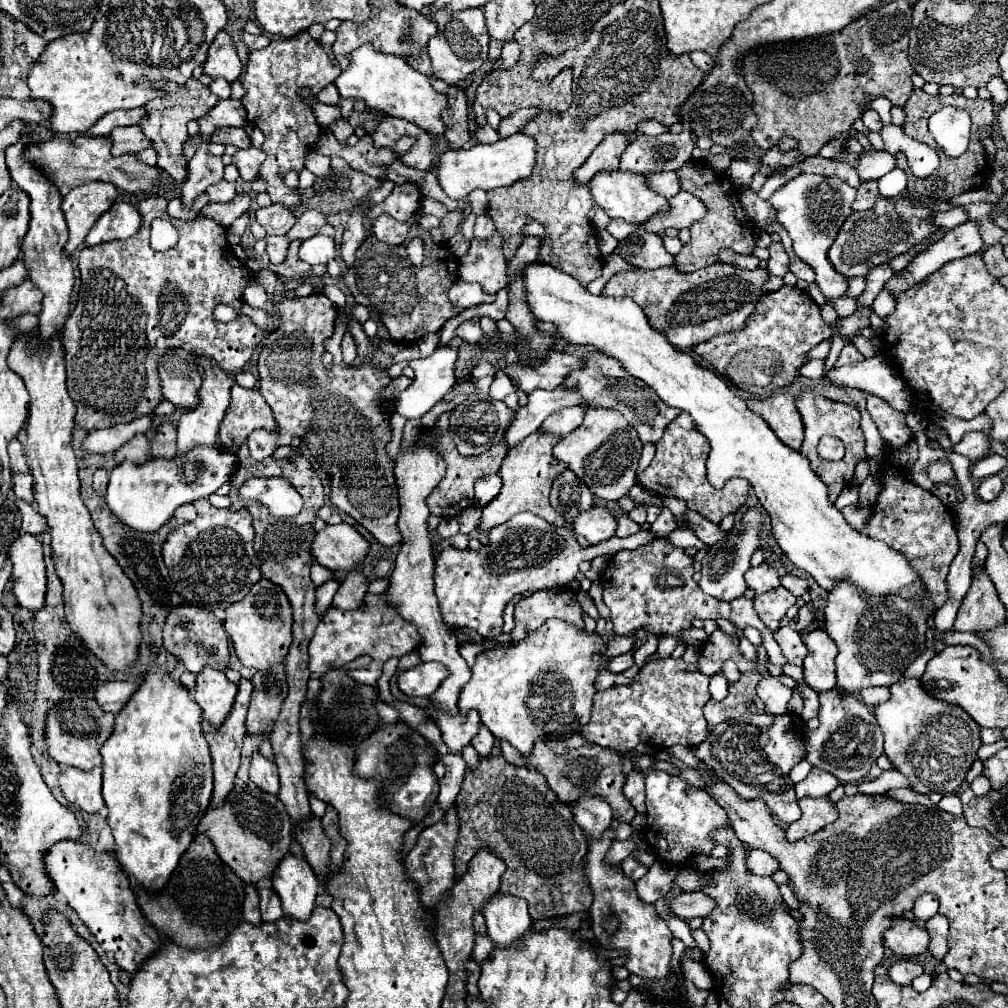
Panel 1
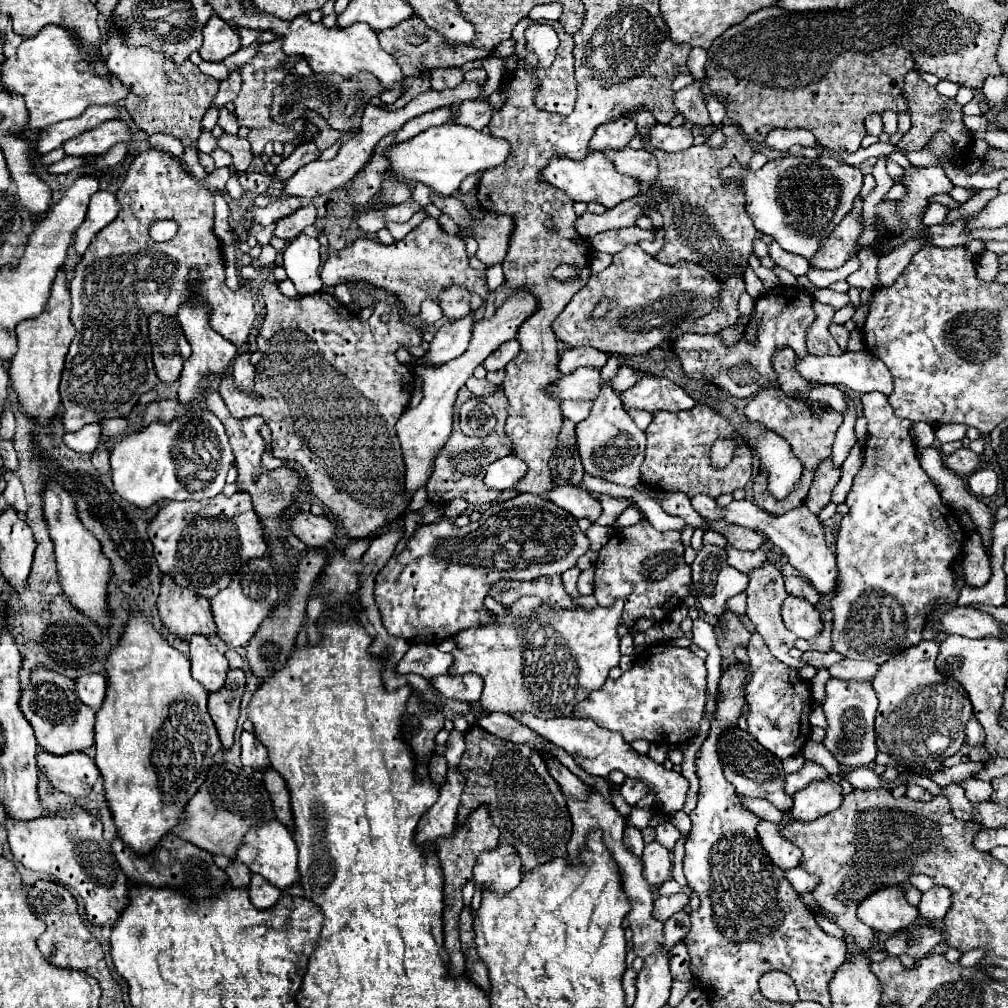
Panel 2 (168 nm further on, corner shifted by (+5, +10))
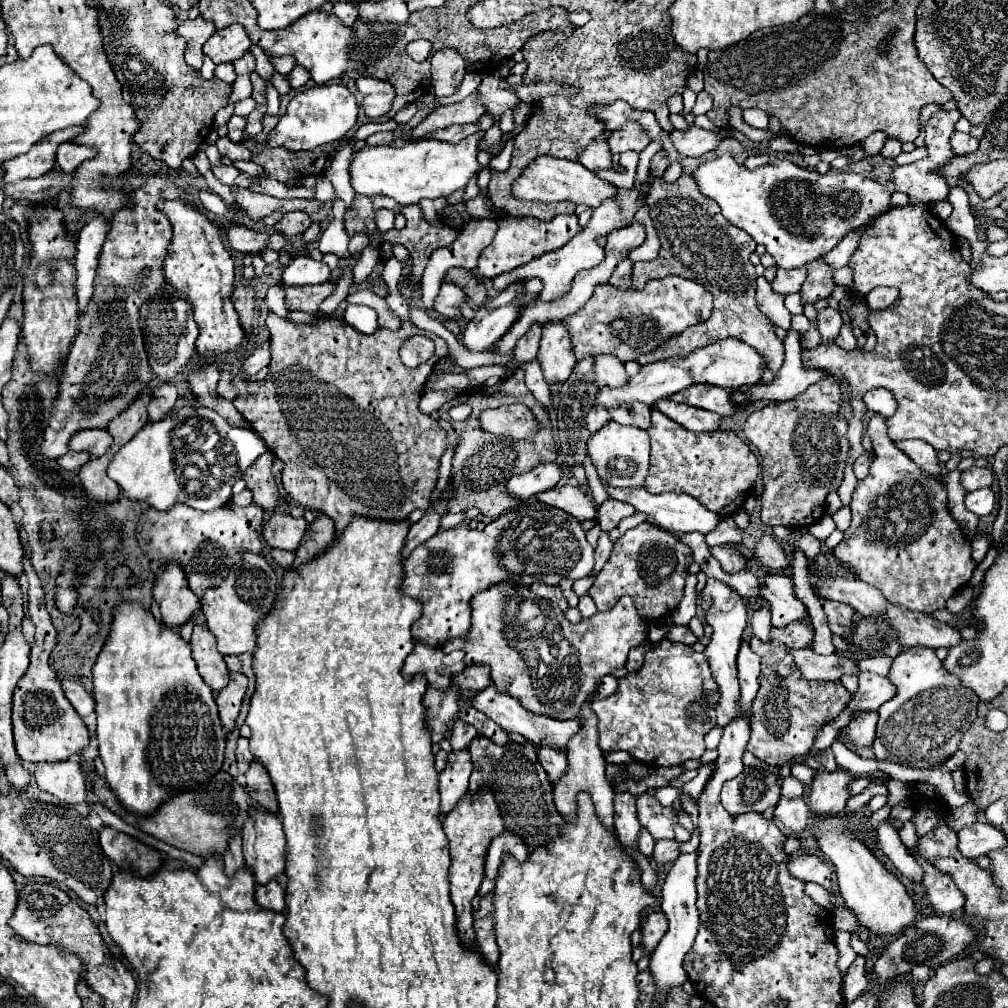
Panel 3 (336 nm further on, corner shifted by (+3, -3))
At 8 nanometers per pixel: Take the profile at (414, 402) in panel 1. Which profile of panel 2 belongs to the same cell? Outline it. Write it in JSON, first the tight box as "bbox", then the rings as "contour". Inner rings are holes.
{"bbox":[419,312,475,366],"contour":[[[475,312],[469,316],[447,322],[435,332],[435,340],[431,342],[431,350],[419,358],[421,366],[441,366],[457,356],[461,356],[467,350],[467,344],[471,340],[475,324]]]}

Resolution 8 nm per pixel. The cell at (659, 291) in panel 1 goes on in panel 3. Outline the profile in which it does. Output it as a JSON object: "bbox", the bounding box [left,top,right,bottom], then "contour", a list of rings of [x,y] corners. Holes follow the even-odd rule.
{"bbox":[563,277,711,361],"contour":[[[685,277],[651,279],[645,289],[617,289],[615,285],[597,285],[593,297],[575,315],[563,319],[569,331],[575,359],[581,361],[589,355],[615,355],[617,359],[637,361],[639,355],[659,349],[667,339],[697,325],[711,315],[711,293]]]}

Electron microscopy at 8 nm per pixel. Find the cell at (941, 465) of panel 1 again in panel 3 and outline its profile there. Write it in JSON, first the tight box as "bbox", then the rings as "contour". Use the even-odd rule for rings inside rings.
{"bbox":[961,467,993,491],"contour":[[[971,467],[967,471],[961,473],[961,485],[965,487],[965,491],[975,491],[979,487],[991,487],[993,483],[993,473],[987,467]]]}

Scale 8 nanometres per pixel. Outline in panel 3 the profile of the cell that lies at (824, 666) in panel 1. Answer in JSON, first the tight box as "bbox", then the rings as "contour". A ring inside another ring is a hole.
{"bbox":[763,575,807,629],"contour":[[[769,575],[763,583],[765,597],[769,597],[771,613],[773,613],[773,627],[783,629],[793,621],[801,621],[807,615],[807,607],[803,601],[795,597],[793,579],[787,575]]]}

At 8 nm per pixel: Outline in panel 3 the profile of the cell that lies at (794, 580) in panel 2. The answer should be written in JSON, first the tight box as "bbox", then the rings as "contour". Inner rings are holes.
{"bbox":[823,601,855,637],"contour":[[[825,601],[823,611],[827,615],[827,623],[829,623],[829,629],[833,631],[833,635],[847,637],[851,633],[851,623],[853,623],[855,611],[849,605],[835,603],[835,601]]]}

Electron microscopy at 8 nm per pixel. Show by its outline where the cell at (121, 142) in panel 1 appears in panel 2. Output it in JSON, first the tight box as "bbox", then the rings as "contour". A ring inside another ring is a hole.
{"bbox":[63,120,131,156],"contour":[[[107,120],[83,136],[75,136],[63,144],[65,154],[69,156],[97,156],[107,152],[117,142],[131,142],[129,126],[123,120]]]}

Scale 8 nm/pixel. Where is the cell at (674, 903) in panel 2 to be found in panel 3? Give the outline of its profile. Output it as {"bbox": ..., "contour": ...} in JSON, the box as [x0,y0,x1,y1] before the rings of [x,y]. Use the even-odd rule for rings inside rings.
{"bbox":[641,911,667,951],"contour":[[[653,911],[653,913],[647,915],[647,919],[643,923],[643,929],[641,929],[643,939],[641,939],[641,943],[649,951],[653,951],[665,933],[667,933],[667,917],[665,917],[665,913],[663,911],[657,911],[657,913]]]}

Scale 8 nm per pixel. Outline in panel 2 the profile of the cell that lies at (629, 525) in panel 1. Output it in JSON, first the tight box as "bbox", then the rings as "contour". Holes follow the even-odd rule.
{"bbox":[597,494,629,526],"contour":[[[605,494],[599,496],[599,502],[601,502],[603,512],[601,512],[597,524],[601,524],[601,526],[611,526],[619,518],[619,514],[629,506],[629,500],[625,500],[625,498],[611,498],[611,496],[605,496]]]}

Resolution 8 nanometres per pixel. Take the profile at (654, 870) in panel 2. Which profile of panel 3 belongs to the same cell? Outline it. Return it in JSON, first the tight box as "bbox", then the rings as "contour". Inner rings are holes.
{"bbox":[653,841,679,867],"contour":[[[657,841],[655,851],[653,851],[653,861],[659,867],[665,867],[667,863],[673,863],[679,857],[677,841]]]}

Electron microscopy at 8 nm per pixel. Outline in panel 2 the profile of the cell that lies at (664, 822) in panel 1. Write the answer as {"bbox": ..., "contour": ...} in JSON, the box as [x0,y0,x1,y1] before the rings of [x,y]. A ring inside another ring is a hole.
{"bbox":[513,714,689,814],"contour":[[[519,714],[513,716],[517,722],[533,728],[541,738],[561,746],[563,750],[567,750],[573,760],[587,772],[593,776],[601,776],[607,778],[609,772],[613,770],[621,770],[625,776],[629,778],[637,778],[641,782],[645,782],[651,790],[655,790],[657,794],[657,806],[661,808],[663,814],[675,814],[683,808],[685,798],[687,798],[687,790],[689,790],[689,782],[685,776],[677,774],[675,770],[665,770],[661,764],[653,762],[649,756],[637,754],[631,744],[627,744],[617,732],[609,732],[599,728],[591,718],[577,718],[577,716],[561,716],[561,718],[551,718],[551,720],[543,720],[537,718],[533,714]]]}

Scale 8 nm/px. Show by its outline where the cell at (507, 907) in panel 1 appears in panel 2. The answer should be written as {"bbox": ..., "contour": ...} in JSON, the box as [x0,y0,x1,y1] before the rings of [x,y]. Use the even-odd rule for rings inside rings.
{"bbox":[473,846,521,894],"contour":[[[497,846],[493,852],[481,852],[473,868],[473,880],[495,894],[513,890],[521,880],[521,860],[515,848]]]}

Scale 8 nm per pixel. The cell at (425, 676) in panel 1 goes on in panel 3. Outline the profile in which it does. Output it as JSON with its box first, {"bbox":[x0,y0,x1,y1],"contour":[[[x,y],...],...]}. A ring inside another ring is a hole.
{"bbox":[401,645,465,691],"contour":[[[415,645],[411,655],[405,659],[401,675],[411,681],[415,675],[423,675],[427,683],[439,691],[451,685],[451,679],[465,669],[461,651],[445,655],[441,649],[431,649],[425,645]]]}

